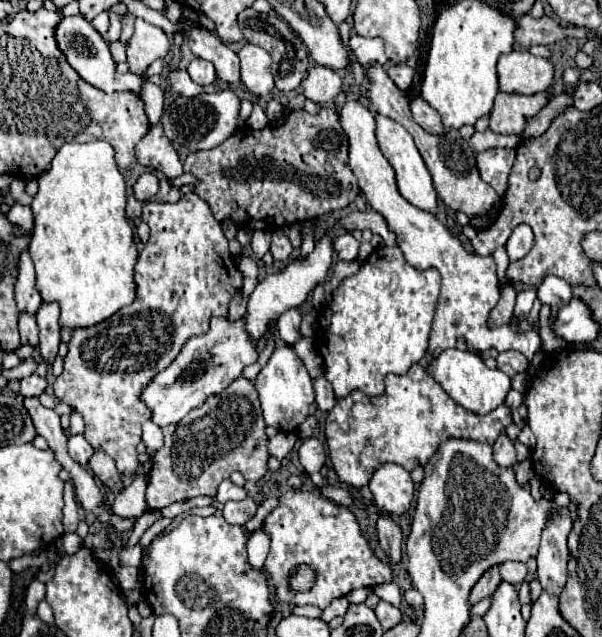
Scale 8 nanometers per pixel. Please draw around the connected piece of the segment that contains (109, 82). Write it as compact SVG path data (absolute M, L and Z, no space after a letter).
M69 16L61 20L61 26L57 26L57 42L63 50L63 54L67 56L67 62L81 74L81 78L85 78L89 84L97 86L99 90L115 90L115 92L133 92L139 96L145 78L149 78L154 74L163 72L167 63L164 59L159 59L153 62L141 76L127 72L127 74L119 74L115 70L115 62L111 58L109 46L105 44L103 36L81 16Z

